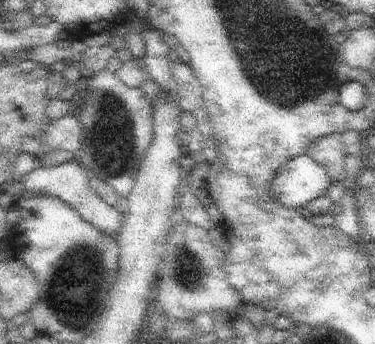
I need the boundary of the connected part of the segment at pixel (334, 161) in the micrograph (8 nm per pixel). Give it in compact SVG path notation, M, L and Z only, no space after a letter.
M332 133L318 139L309 154L326 169L333 184L345 178L347 150L341 133Z

